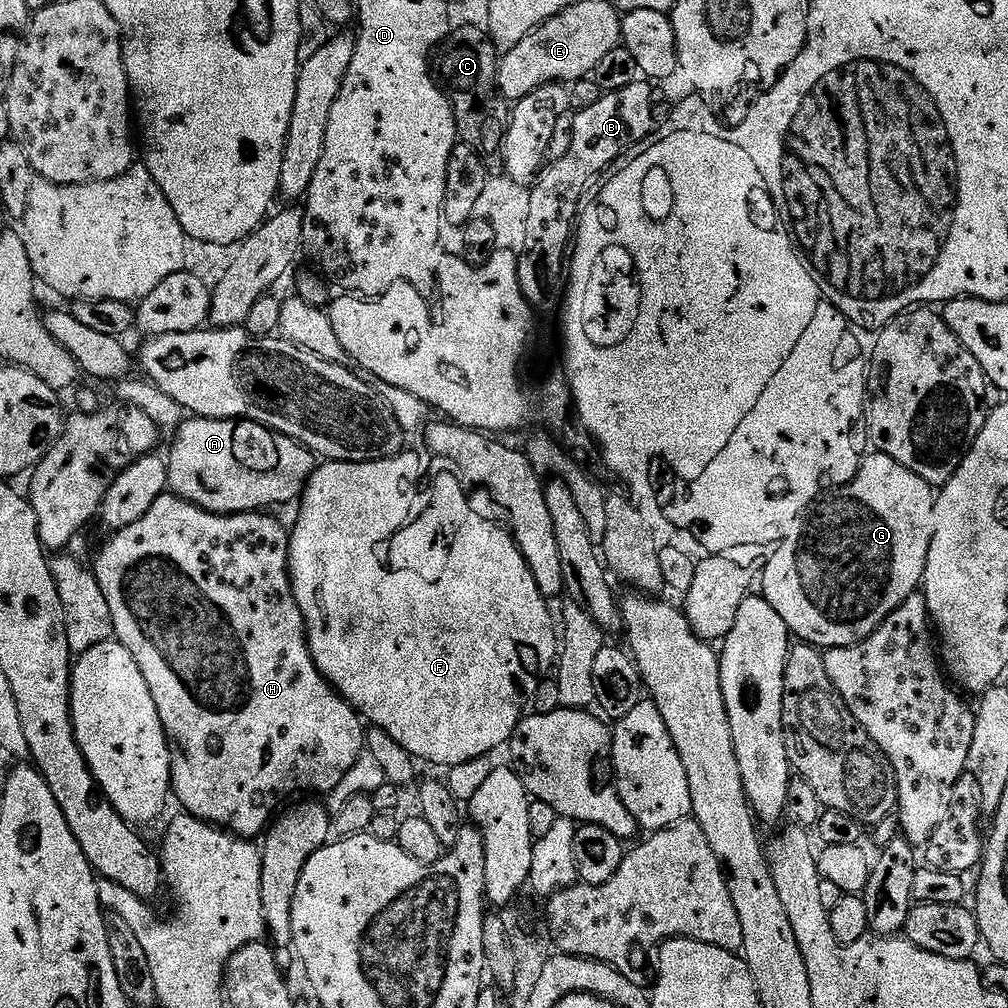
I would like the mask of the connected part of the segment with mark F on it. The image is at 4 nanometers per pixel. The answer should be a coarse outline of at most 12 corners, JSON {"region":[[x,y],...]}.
{"region":[[416,456],[321,463],[288,576],[417,761],[511,741],[558,624]]}

